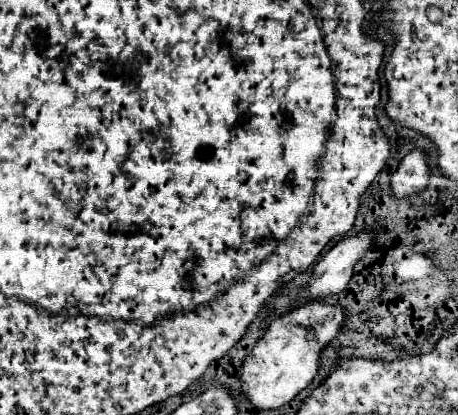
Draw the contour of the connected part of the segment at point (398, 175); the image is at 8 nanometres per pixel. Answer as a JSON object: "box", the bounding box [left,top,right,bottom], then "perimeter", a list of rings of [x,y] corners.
{"box":[392,151,430,197],"perimeter":[[[410,151],[398,171],[392,177],[392,191],[396,197],[406,197],[418,191],[424,191],[424,185],[430,181],[430,169],[426,165],[426,155],[422,151]]]}

